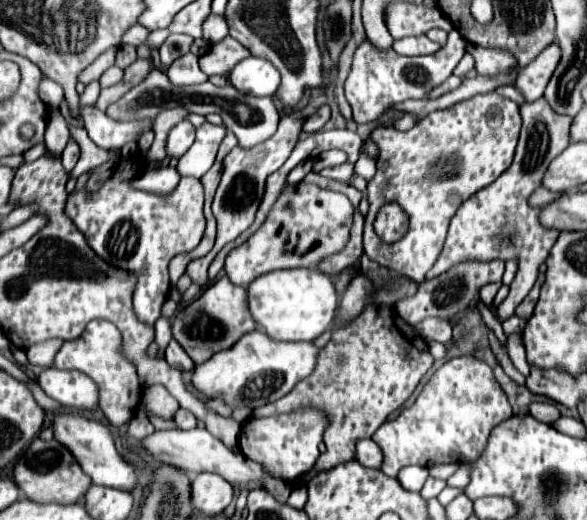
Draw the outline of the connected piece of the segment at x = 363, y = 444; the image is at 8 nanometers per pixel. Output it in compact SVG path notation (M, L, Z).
M359 439L357 441L357 449L355 449L355 459L365 465L365 467L373 467L379 469L381 467L381 449L377 445L373 445L371 439Z

